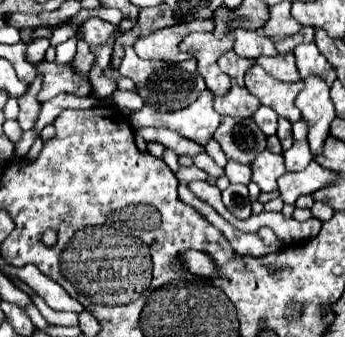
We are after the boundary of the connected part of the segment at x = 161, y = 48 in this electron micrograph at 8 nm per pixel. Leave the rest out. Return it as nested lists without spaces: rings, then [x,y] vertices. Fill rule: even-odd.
[[[195,19],[189,23],[179,23],[173,27],[157,29],[149,35],[143,35],[135,41],[135,53],[143,59],[157,59],[157,61],[183,61],[189,55],[179,51],[179,43],[187,33],[193,31],[213,31],[213,19]]]

